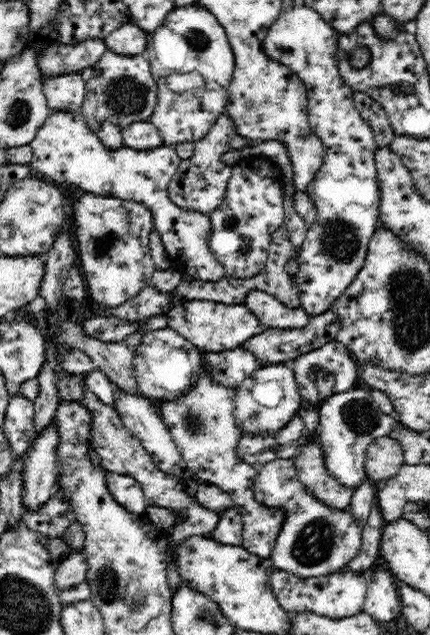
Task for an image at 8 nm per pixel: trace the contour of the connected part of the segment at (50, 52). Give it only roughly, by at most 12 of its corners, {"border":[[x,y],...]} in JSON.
{"border":[[104,38],[38,52],[41,77],[79,73],[107,50]]}

